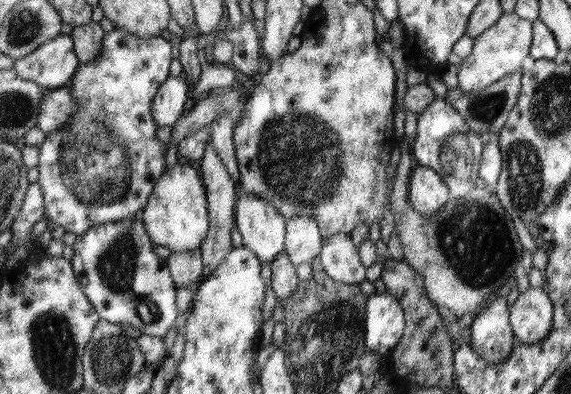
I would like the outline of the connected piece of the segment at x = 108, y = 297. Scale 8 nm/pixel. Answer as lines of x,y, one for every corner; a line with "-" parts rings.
128,217
123,221
101,224
78,235
71,260
83,293
98,310
99,317
109,323
131,325
148,336
164,338
173,327
177,313
175,284
165,258
153,251
142,221

